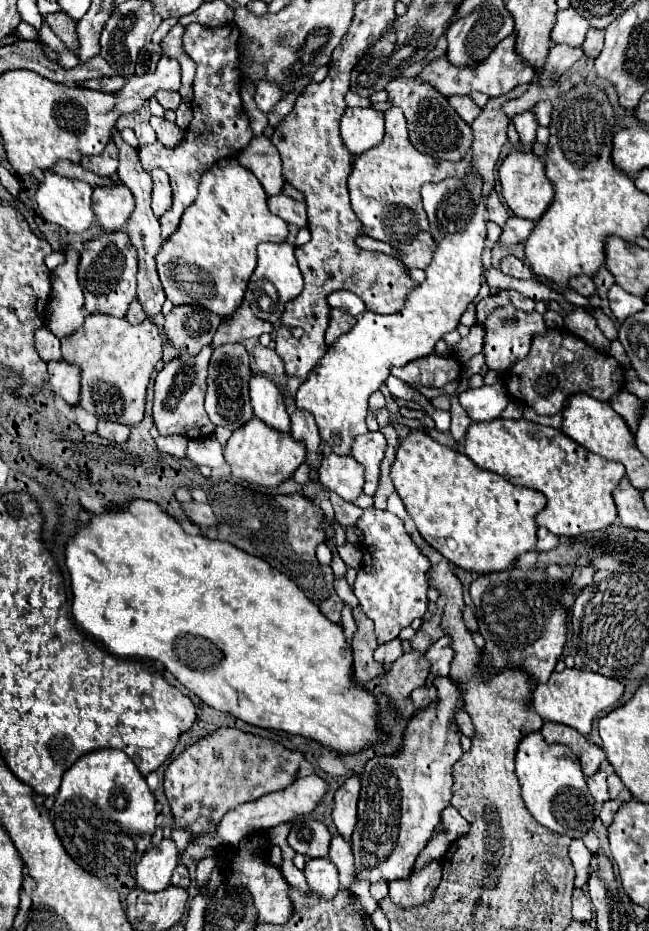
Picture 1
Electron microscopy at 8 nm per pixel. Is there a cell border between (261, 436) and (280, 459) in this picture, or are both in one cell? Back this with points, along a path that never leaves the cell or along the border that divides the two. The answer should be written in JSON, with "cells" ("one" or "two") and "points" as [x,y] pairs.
{"cells":"one","points":[[264,453]]}

